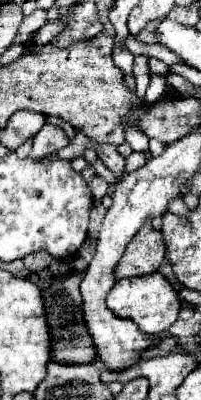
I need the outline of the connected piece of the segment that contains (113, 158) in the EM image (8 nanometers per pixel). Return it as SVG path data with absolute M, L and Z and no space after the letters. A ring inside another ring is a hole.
M114 144L99 145L98 148L96 148L96 152L98 152L98 158L114 172L116 180L122 180L122 176L126 174L126 172L124 172L126 158L122 158L122 156L118 154L118 150L114 148Z

